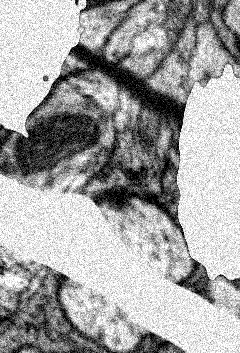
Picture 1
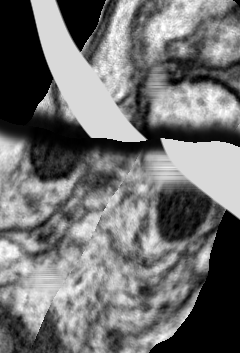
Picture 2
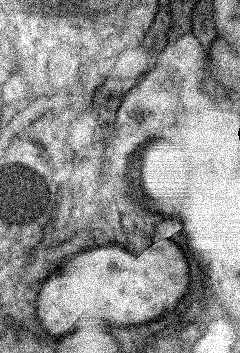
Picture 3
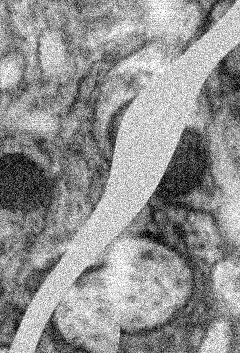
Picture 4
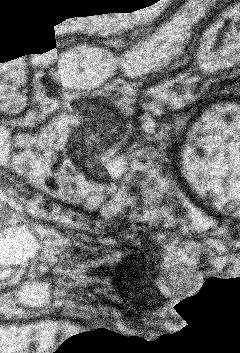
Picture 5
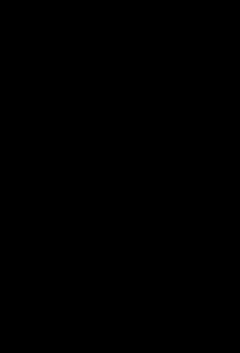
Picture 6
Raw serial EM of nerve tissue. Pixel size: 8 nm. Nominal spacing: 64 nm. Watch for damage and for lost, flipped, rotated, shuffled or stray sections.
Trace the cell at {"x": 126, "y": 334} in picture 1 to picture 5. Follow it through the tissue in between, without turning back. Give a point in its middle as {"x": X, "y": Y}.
{"x": 233, "y": 158}

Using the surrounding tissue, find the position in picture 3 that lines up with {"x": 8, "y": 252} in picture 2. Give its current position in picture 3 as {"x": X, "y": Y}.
{"x": 127, "y": 67}

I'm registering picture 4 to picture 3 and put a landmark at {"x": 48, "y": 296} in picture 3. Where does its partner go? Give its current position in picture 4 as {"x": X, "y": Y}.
{"x": 66, "y": 303}

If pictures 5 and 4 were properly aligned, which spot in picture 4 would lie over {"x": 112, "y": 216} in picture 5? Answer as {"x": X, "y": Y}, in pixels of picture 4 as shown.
{"x": 78, "y": 173}

